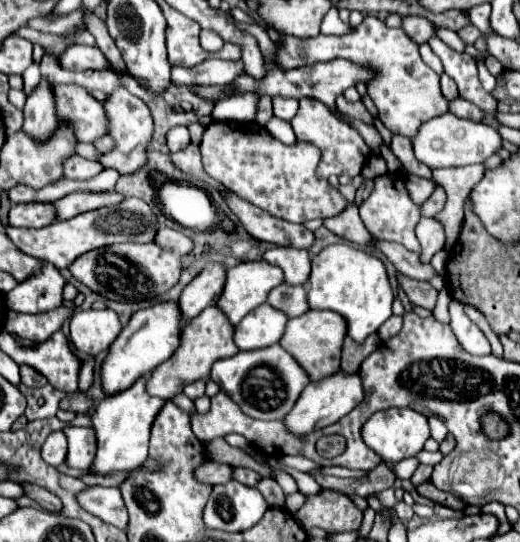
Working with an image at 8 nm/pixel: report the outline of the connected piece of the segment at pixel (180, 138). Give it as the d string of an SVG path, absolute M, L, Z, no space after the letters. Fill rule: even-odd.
M175 126L169 130L167 134L167 146L171 152L179 152L183 148L187 148L190 143L189 130L185 126Z

